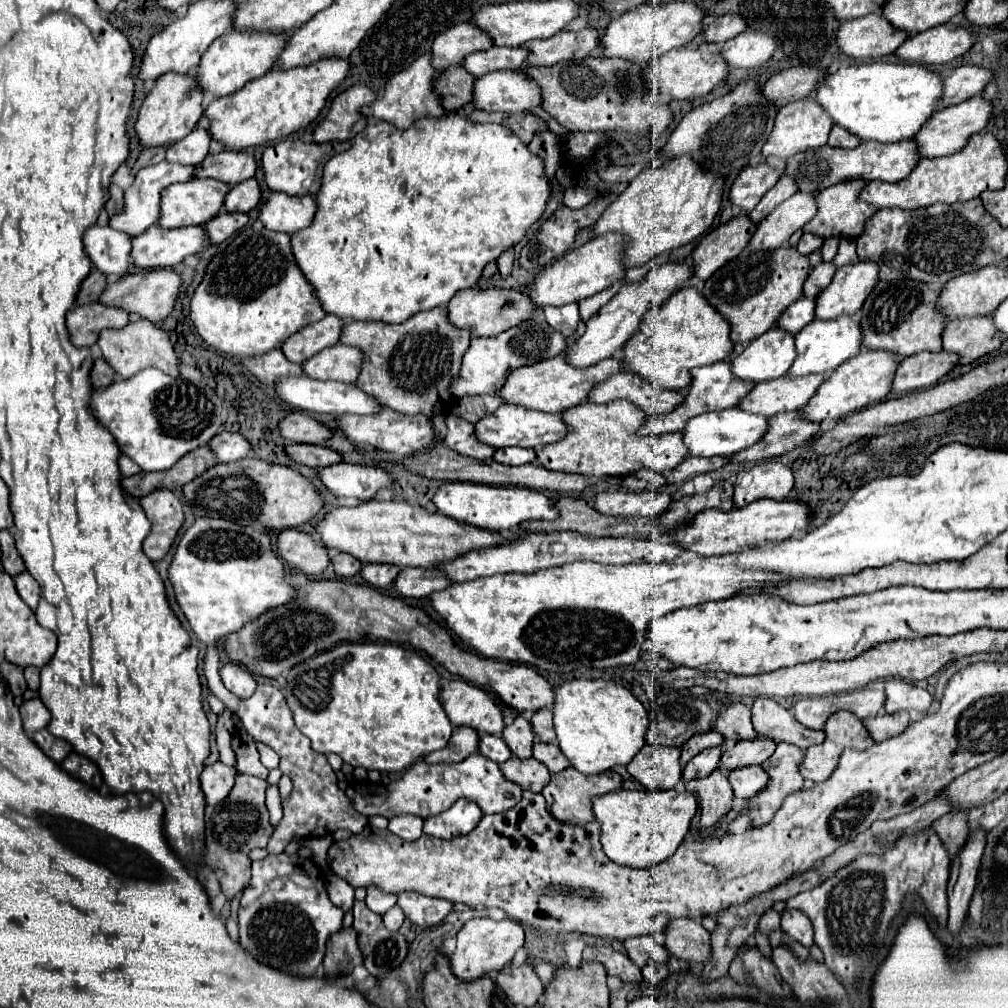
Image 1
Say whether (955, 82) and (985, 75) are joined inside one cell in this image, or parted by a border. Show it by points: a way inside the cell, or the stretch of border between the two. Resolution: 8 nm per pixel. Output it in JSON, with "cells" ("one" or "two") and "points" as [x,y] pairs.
{"cells":"one","points":[[961,75]]}

